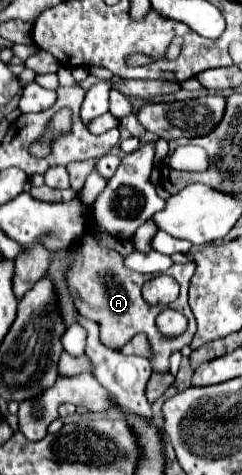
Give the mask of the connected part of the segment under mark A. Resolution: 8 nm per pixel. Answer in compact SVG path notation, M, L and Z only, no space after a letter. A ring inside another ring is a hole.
M90 224L88 232L84 234L84 240L80 240L80 244L74 246L74 264L72 264L72 270L68 272L68 286L70 286L70 292L72 292L74 300L76 300L76 308L84 318L90 318L90 320L98 322L100 342L106 348L118 350L134 334L146 332L150 336L150 344L152 344L152 352L154 352L154 358L150 360L152 370L166 372L170 368L170 364L168 364L170 354L174 350L180 350L184 344L190 344L190 340L192 340L192 336L196 332L196 322L194 322L192 310L188 306L188 284L190 284L190 278L192 278L192 274L196 270L196 264L194 262L174 264L174 268L172 268L174 272L172 270L166 272L170 276L174 274L172 278L176 278L176 282L180 284L180 296L174 300L172 308L182 312L188 318L188 328L180 336L168 338L156 326L156 318L166 306L152 306L142 298L142 286L144 286L144 280L150 280L150 274L138 274L138 272L132 272L132 270L124 268L122 256L118 252L98 246L98 242L96 242L98 232L102 232L102 228L96 228L96 226Z

